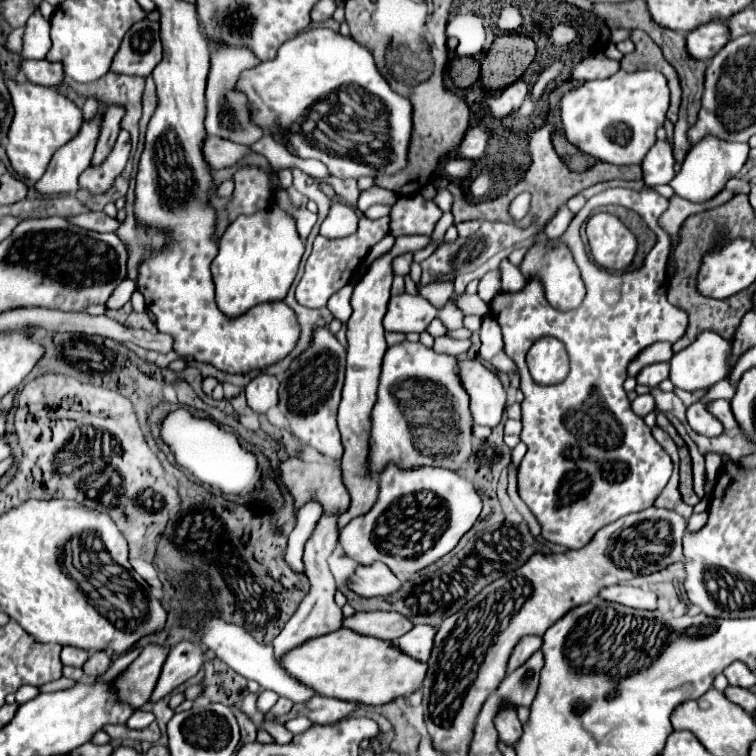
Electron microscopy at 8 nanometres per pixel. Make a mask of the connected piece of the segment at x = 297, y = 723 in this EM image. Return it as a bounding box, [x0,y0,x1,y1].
[285,716,312,735]

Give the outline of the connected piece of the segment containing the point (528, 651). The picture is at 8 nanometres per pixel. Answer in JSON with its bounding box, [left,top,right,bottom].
[508,636,542,672]

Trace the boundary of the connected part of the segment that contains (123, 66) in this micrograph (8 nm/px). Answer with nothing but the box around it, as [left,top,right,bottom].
[110,20,162,76]

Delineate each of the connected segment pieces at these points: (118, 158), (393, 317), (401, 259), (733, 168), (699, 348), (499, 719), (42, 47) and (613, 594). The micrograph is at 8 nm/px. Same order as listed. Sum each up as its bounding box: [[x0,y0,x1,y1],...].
[[80,130,130,194],[384,294,438,332],[392,254,412,276],[670,138,750,204],[670,332,732,392],[494,708,522,748],[22,10,50,60],[600,586,658,610]]

